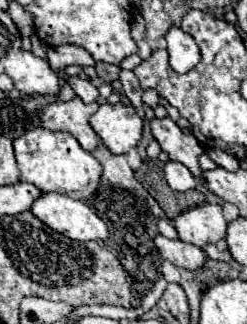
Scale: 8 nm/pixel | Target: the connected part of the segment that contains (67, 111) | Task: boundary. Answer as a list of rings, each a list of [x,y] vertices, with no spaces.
[[[73,98],[69,102],[53,102],[43,108],[41,124],[49,130],[63,130],[73,134],[79,140],[79,144],[91,152],[101,142],[89,124],[89,118],[97,112],[97,108],[97,102],[83,104],[79,98]]]

